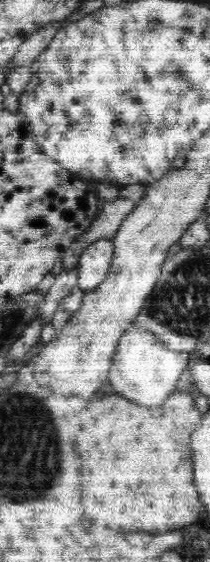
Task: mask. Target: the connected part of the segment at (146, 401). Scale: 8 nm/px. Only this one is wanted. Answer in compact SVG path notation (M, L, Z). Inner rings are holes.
M132 323L118 340L110 366L111 372L108 374L109 382L113 390L123 398L141 406L155 408L161 406L175 392L177 380L186 369L192 355L188 352L169 350L151 331Z

